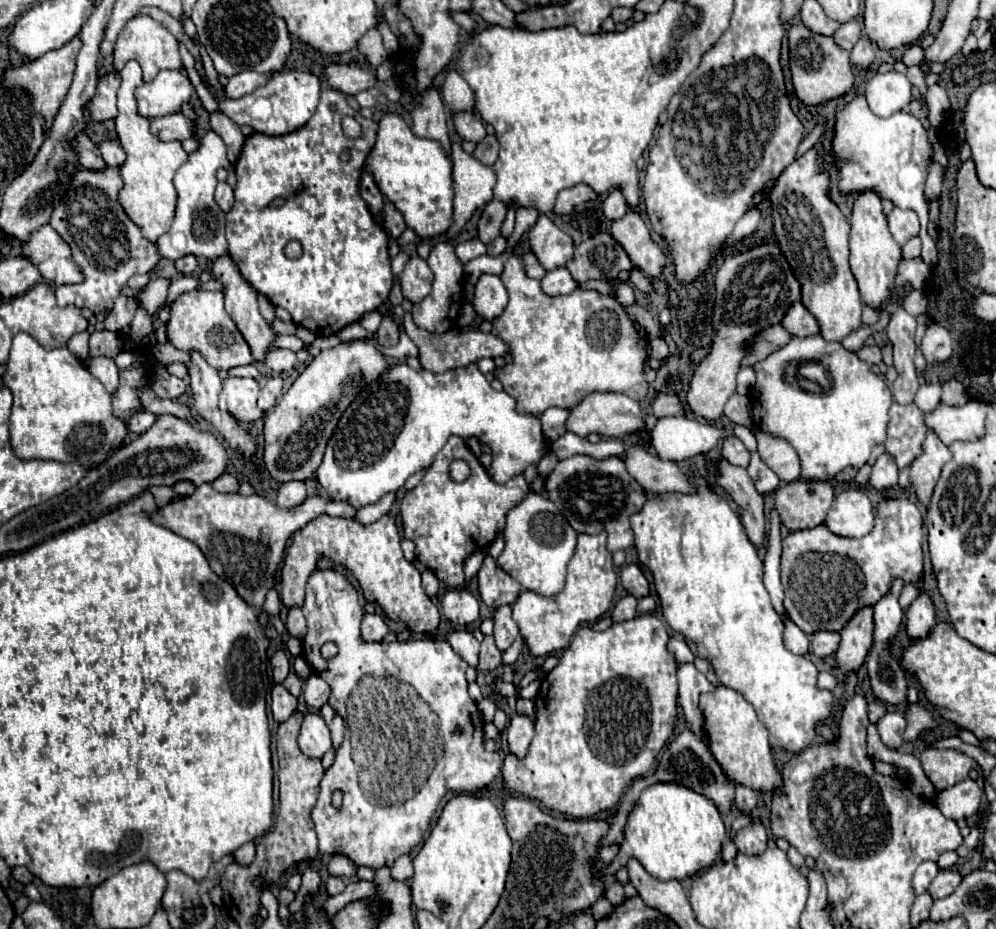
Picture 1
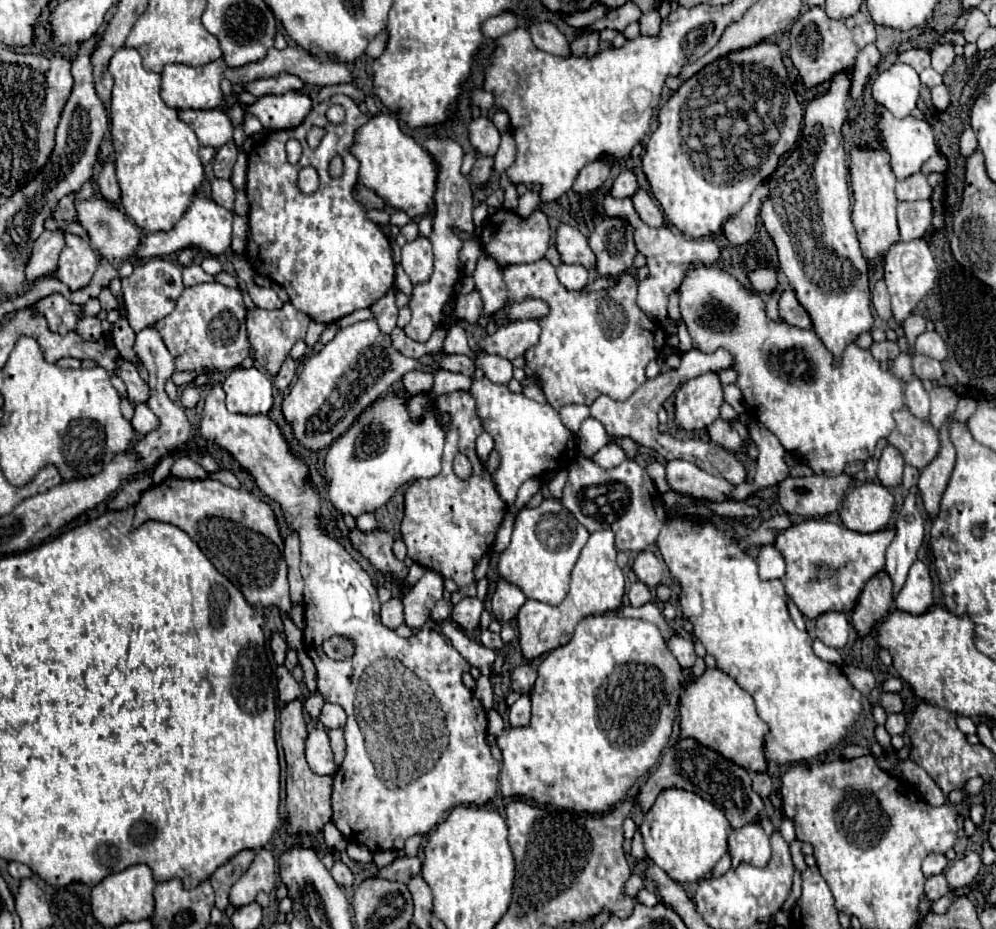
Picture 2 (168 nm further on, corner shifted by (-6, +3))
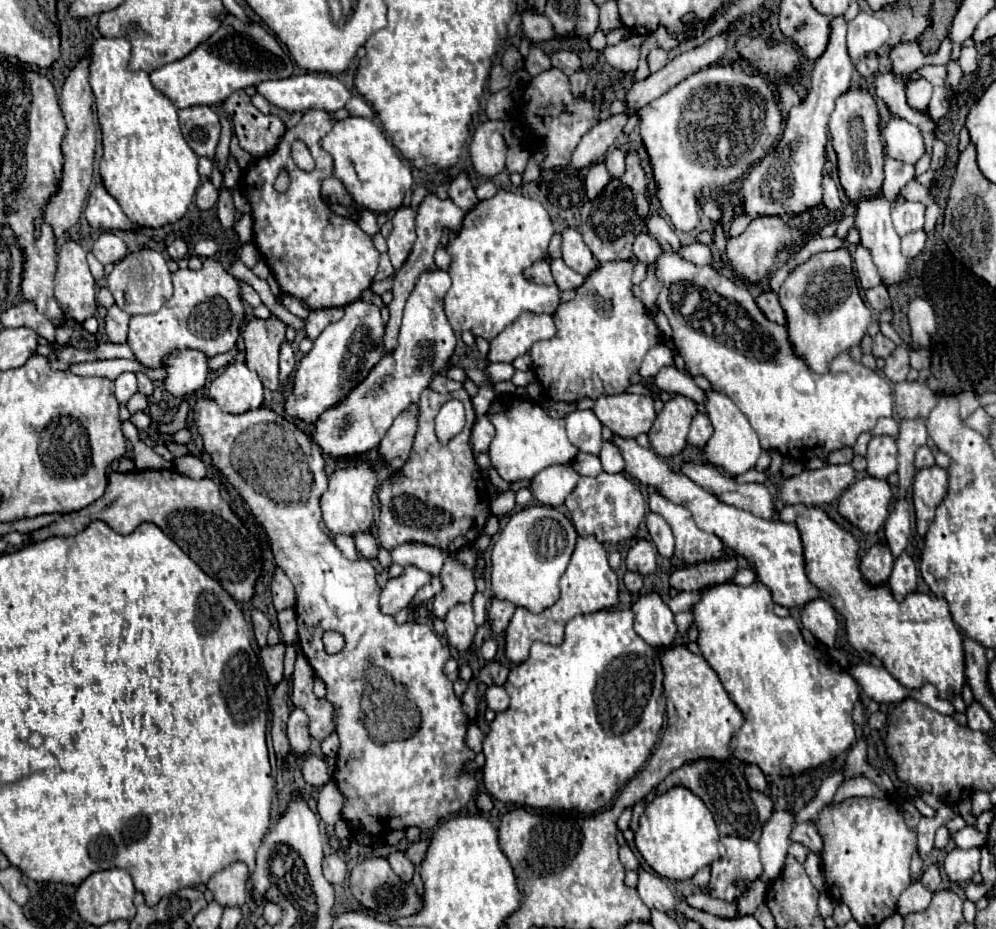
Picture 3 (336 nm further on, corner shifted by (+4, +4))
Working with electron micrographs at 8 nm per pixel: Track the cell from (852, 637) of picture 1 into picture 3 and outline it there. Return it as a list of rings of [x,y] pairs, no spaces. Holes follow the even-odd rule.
[[[876,544],[862,558],[860,572],[868,584],[880,586],[880,584],[888,582],[892,564],[894,564],[894,556],[892,556],[890,548],[886,544]]]

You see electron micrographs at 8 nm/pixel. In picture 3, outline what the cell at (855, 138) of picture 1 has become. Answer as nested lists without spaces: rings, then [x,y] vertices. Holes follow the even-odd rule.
[[[890,116],[884,126],[884,148],[892,160],[916,164],[924,154],[924,142],[920,130],[910,122]]]

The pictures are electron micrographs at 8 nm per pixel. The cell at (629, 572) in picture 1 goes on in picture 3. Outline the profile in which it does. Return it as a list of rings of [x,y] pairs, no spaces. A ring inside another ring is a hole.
[[[638,540],[638,542],[630,548],[630,552],[628,552],[628,556],[626,556],[626,566],[628,566],[630,572],[642,574],[642,576],[654,572],[654,568],[656,568],[654,546],[652,546],[650,542],[646,542],[646,540]]]

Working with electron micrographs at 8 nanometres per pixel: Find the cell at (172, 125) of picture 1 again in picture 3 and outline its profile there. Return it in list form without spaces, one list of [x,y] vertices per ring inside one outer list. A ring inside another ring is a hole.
[[[192,106],[186,110],[178,110],[178,118],[188,146],[198,156],[214,158],[220,140],[218,112],[210,106]]]

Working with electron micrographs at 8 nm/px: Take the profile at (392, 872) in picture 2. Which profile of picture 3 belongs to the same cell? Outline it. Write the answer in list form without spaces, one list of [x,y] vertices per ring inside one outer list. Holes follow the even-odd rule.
[[[412,842],[408,848],[406,848],[406,856],[408,860],[412,860],[414,866],[418,866],[426,854],[426,848],[428,848],[428,842]]]

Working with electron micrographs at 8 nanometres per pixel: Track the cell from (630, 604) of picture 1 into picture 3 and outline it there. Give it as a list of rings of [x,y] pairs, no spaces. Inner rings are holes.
[[[626,572],[624,576],[624,586],[630,594],[636,594],[642,590],[642,576],[636,574],[636,572]]]

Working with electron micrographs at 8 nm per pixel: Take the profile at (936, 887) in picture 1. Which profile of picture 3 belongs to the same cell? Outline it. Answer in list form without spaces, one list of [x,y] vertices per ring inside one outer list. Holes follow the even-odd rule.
[[[954,848],[952,852],[948,852],[948,856],[944,860],[944,872],[948,874],[950,882],[954,882],[954,884],[972,880],[972,876],[978,872],[978,868],[980,868],[980,850],[978,848],[970,848],[970,850]]]

